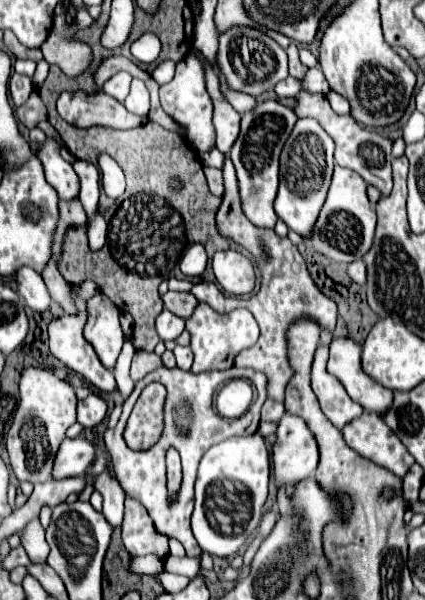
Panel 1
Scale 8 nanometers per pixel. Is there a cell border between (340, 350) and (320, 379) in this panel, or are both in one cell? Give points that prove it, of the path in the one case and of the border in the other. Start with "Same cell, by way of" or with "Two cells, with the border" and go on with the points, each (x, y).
Two cells, with the border (329, 347), (328, 363), (326, 364), (327, 371), (343, 384), (349, 397), (355, 403), (361, 405), (364, 412)

